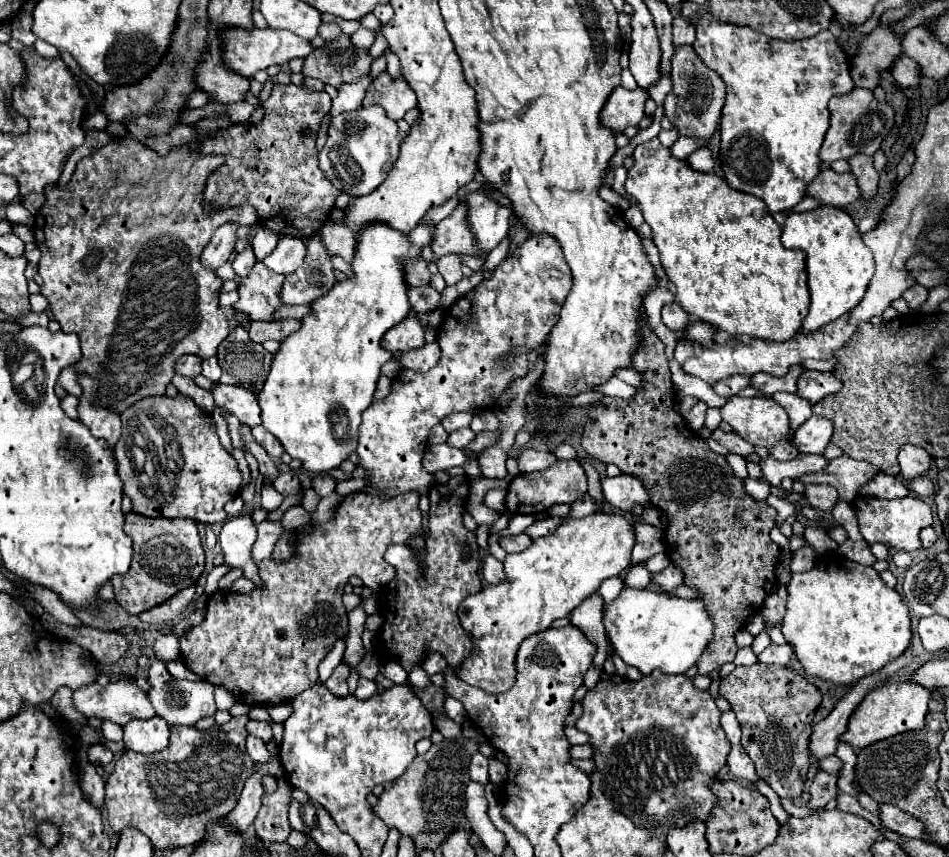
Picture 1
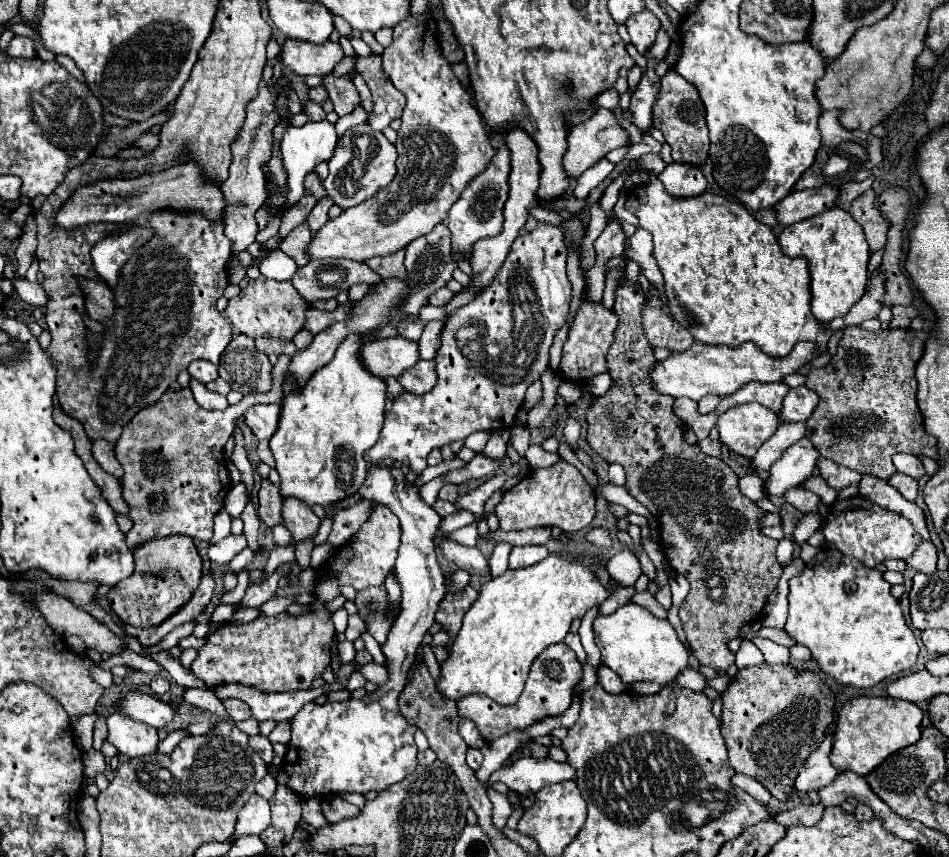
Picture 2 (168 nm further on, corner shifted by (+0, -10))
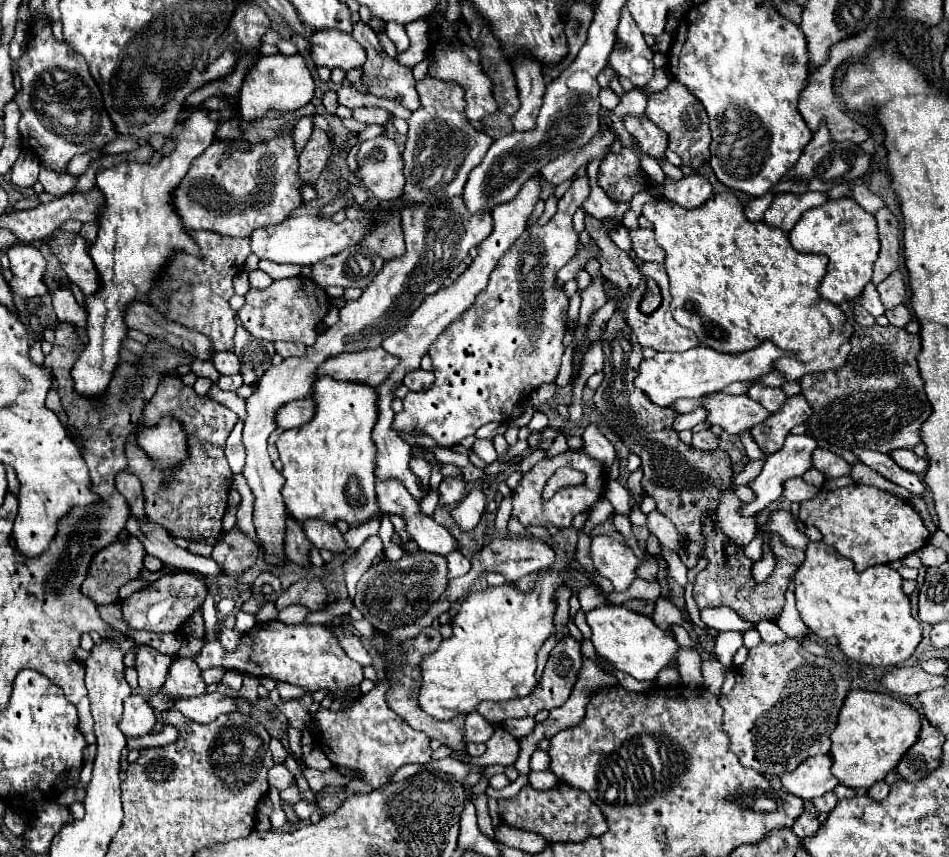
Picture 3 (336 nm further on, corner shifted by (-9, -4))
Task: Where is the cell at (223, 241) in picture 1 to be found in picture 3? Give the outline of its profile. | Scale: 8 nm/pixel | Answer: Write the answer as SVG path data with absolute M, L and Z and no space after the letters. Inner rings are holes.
M274 54L274 56L262 56L254 68L248 72L244 86L240 90L240 116L244 122L252 122L266 114L268 110L280 110L280 112L290 112L306 106L314 96L314 80L310 70L306 68L306 62L300 54L294 56L284 56L284 54Z

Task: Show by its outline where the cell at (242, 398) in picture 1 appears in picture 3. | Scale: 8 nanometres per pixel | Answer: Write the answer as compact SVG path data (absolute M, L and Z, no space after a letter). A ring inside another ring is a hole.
M310 396L302 398L302 400L296 400L296 402L290 402L290 404L282 406L282 410L278 410L276 422L282 430L298 428L298 426L310 422L310 418L314 416L314 406L316 404Z

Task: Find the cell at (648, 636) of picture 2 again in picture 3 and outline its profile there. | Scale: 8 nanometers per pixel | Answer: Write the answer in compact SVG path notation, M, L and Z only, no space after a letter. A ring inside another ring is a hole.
M598 606L590 612L586 612L588 626L592 628L592 644L606 662L610 662L616 670L622 670L636 680L656 680L658 672L666 668L678 652L678 644L674 640L674 634L668 630L660 630L648 616L642 616L638 612L632 612L624 606Z

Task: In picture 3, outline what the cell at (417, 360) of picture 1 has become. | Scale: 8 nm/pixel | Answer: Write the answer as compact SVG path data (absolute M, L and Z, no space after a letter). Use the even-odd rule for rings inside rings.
M416 370L416 372L408 372L408 376L404 378L404 386L412 392L420 392L426 390L430 384L434 382L434 374L426 372L426 370Z

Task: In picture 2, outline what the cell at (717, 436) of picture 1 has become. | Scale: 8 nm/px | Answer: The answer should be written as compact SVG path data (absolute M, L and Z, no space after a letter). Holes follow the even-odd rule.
M707 438L707 440L701 440L701 442L699 442L699 448L701 448L703 452L707 452L709 456L717 456L717 458L719 458L723 444L721 444L719 440L709 440L709 438Z

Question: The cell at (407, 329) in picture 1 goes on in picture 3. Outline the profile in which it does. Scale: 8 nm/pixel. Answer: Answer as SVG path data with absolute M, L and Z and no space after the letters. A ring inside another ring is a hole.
M382 348L338 354L318 368L316 378L332 376L334 380L342 380L342 382L352 380L366 386L378 386L382 380L388 378L388 374L394 370L396 364L398 358L386 354L386 350Z

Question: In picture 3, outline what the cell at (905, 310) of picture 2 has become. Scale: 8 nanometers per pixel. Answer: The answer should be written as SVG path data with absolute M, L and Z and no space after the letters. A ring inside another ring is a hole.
M900 304L900 306L892 308L892 310L888 310L888 312L886 312L886 318L888 318L890 324L902 328L902 326L906 326L906 324L910 322L910 312L906 310L906 306Z

